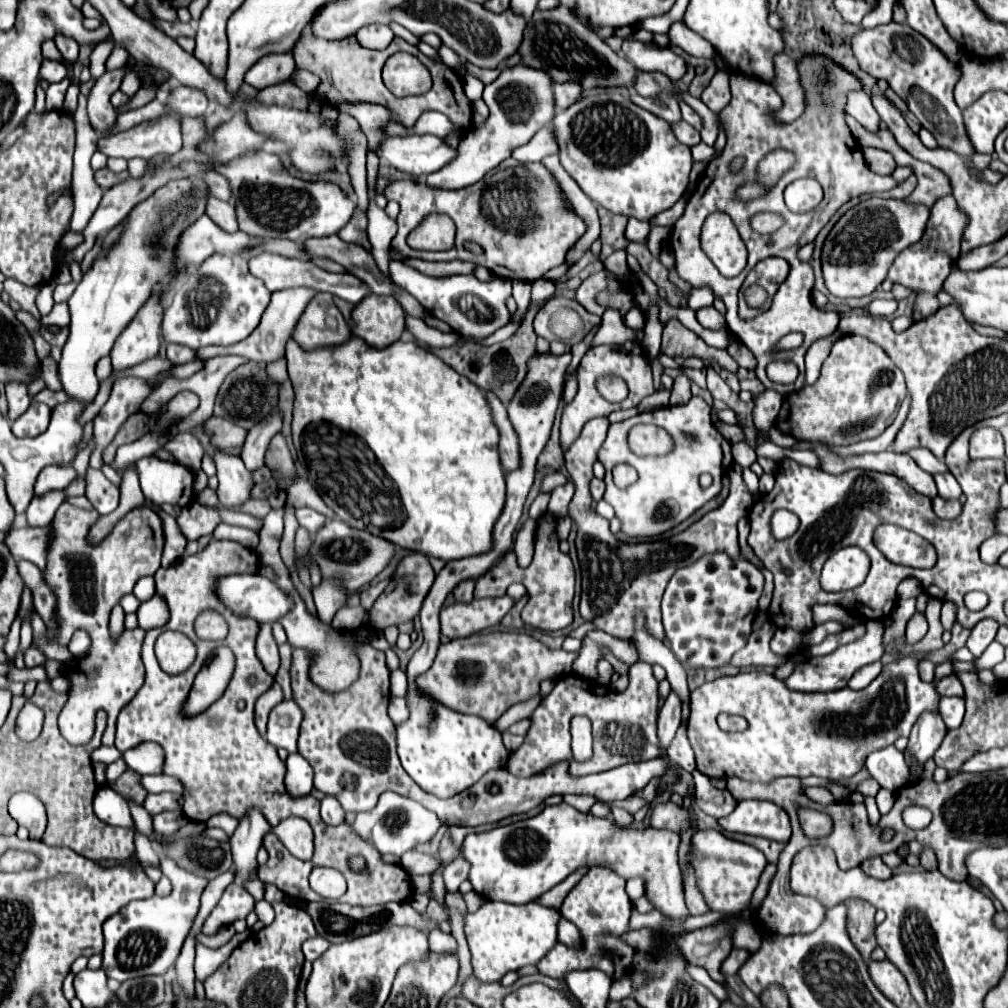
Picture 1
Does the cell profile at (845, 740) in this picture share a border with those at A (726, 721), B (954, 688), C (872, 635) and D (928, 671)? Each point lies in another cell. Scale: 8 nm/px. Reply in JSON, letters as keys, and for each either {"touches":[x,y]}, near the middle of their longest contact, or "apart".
{"A":{"touches":[731,714]},"B":{"touches":[936,690]},"C":{"touches":[810,692]},"D":{"touches":[920,676]}}

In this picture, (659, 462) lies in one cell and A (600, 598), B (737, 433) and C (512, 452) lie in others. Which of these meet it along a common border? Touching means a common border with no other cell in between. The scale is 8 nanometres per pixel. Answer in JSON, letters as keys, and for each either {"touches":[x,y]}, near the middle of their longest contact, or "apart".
{"A":{"touches":[604,441]},"B":{"touches":[722,434]},"C":"apart"}

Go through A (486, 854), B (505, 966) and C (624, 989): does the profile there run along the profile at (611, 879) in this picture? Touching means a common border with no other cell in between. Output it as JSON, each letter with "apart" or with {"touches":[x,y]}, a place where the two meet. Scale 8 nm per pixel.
{"A":{"touches":[610,869]},"B":{"touches":[546,954]},"C":{"touches":[622,977]}}

